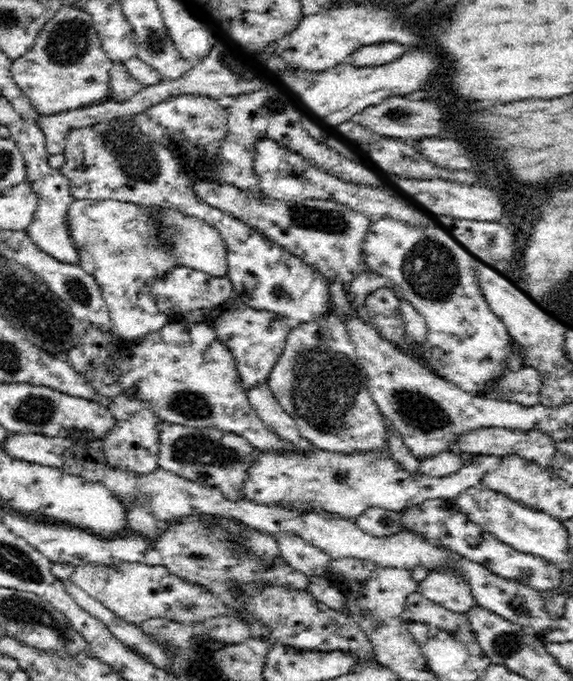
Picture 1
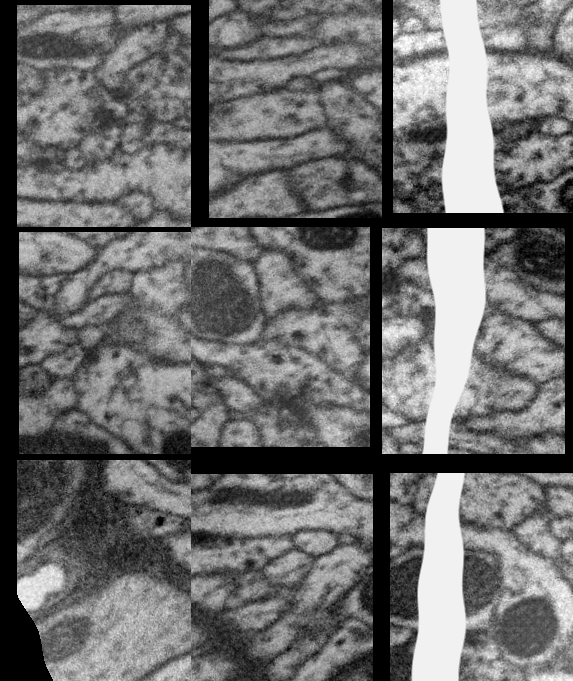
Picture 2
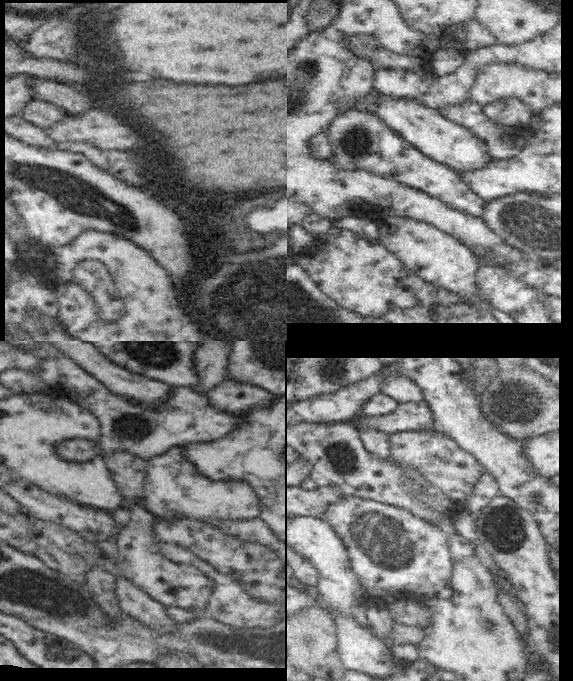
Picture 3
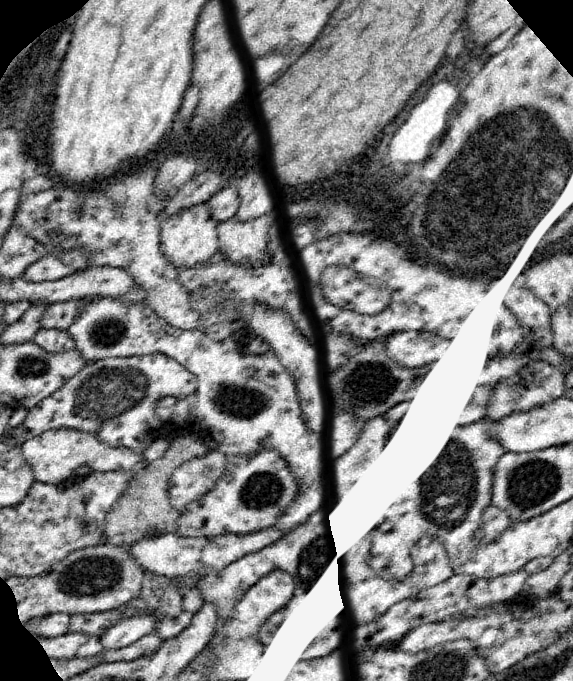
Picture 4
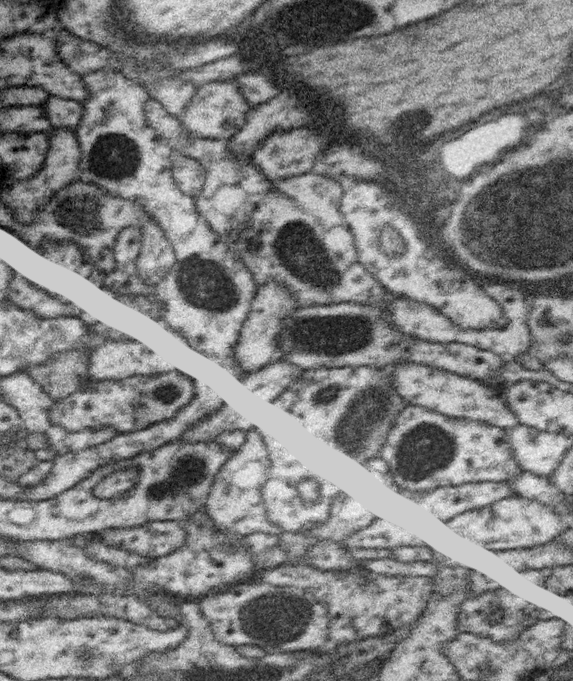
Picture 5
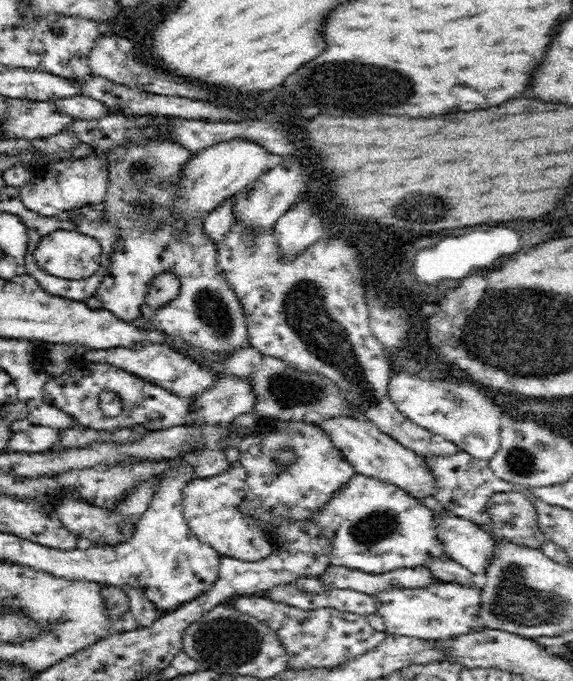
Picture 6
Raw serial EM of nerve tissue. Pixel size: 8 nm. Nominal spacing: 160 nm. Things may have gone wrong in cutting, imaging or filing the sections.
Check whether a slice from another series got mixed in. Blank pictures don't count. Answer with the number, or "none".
none

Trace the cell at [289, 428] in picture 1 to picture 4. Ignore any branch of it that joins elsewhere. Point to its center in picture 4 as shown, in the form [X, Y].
[359, 597]

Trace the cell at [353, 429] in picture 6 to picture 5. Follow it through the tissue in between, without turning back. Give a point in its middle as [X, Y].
[450, 394]

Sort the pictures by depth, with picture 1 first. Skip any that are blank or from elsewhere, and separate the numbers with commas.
1, 2, 3, 4, 5, 6

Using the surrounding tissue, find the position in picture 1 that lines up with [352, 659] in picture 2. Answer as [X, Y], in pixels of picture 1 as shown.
[303, 42]

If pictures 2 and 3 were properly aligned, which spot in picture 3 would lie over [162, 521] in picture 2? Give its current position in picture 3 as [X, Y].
[181, 208]

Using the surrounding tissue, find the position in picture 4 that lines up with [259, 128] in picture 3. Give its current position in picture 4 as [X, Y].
[359, 58]

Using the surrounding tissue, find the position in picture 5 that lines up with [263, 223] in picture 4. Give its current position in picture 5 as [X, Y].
[296, 125]

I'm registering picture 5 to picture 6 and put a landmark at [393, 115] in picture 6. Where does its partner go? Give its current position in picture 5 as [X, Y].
[344, 46]

